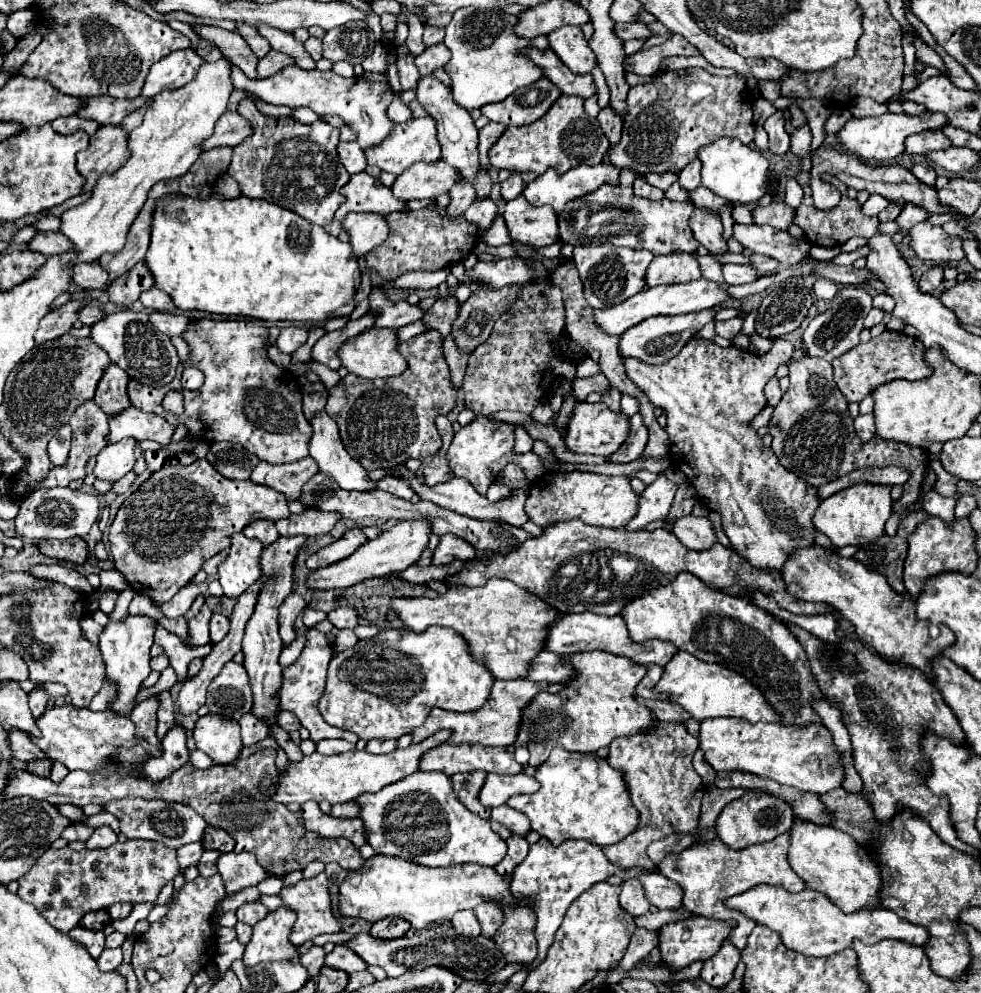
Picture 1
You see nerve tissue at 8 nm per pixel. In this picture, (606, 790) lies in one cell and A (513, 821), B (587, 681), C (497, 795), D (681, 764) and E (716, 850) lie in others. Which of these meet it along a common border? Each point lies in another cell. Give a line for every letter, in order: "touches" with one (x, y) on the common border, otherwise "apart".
A: touches (521, 812)
B: touches (566, 750)
C: touches (526, 793)
D: touches (631, 801)
E: apart

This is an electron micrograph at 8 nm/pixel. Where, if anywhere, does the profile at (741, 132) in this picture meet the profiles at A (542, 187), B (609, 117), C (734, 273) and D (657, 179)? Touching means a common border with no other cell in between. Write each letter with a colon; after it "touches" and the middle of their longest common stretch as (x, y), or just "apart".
A: touches (614, 164)
B: touches (621, 133)
C: apart
D: touches (661, 172)

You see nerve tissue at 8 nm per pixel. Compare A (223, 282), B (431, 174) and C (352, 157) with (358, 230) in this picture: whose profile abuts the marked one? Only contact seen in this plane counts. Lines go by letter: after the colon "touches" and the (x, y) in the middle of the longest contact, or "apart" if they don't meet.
A: touches (353, 250)
B: apart
C: apart

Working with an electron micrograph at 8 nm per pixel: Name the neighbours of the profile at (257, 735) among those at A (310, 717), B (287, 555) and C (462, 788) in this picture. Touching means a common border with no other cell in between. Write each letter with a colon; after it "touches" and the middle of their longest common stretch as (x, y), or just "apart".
A: apart
B: touches (260, 719)
C: apart

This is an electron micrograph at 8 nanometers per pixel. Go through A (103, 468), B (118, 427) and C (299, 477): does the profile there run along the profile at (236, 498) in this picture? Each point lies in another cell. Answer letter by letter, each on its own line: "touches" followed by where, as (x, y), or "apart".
A: apart
B: apart
C: touches (270, 488)

